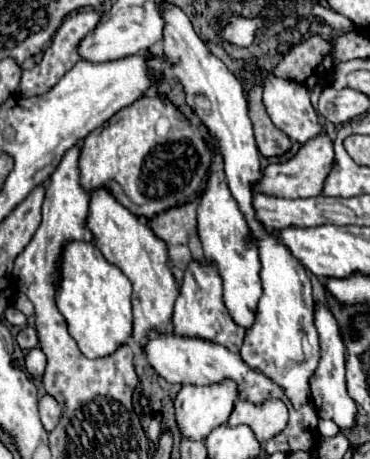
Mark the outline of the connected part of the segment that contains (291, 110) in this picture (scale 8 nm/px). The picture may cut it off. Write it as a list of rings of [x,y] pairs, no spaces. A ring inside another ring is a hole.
[[[245,63],[241,67],[241,73],[243,75],[261,73],[261,87],[263,87],[263,105],[265,105],[265,111],[267,111],[269,119],[273,121],[273,125],[277,129],[281,129],[283,133],[287,133],[293,143],[305,143],[307,139],[311,139],[311,137],[315,137],[317,133],[323,131],[323,125],[319,123],[319,119],[317,119],[317,115],[315,115],[315,111],[311,107],[307,89],[303,85],[299,85],[295,81],[273,77],[271,73],[267,73],[265,69],[261,69],[259,65],[249,65],[249,63]]]

